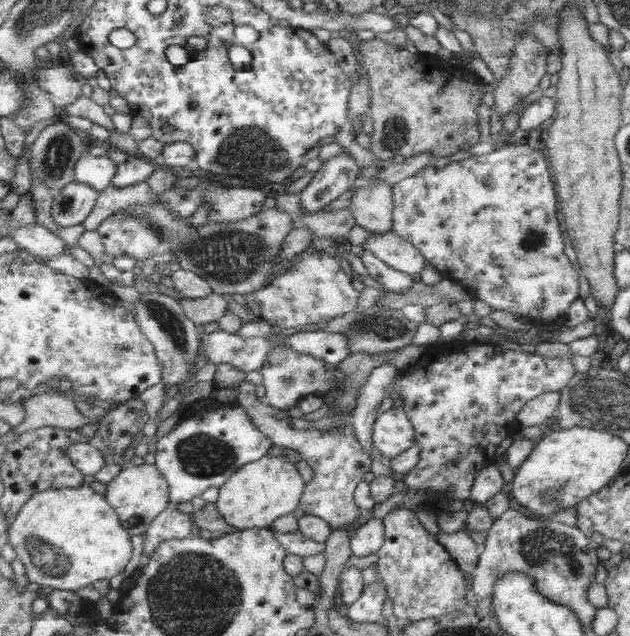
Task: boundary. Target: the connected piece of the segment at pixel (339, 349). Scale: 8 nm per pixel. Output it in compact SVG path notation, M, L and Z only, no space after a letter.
M298 331L284 337L284 344L300 354L310 354L322 360L328 368L336 368L346 356L350 355L346 334L328 334L318 331Z

